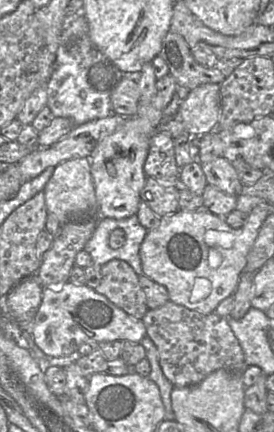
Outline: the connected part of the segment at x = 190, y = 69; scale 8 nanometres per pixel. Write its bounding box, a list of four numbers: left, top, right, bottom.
[158,30,243,90]

